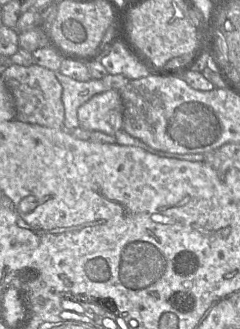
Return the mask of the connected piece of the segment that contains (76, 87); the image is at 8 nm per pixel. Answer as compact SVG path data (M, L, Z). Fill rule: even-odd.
M54 71L62 86L62 102L64 106L64 130L71 131L79 126L77 112L81 105L96 94L105 92L107 86L102 79L91 78L88 81L77 81Z

